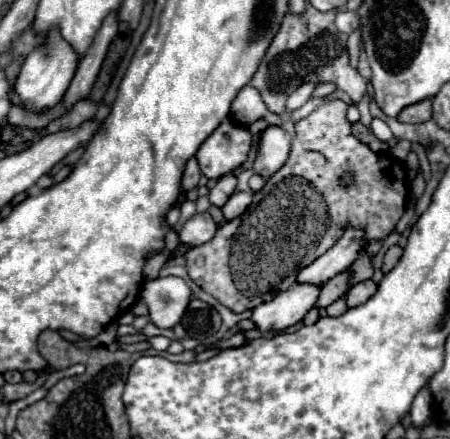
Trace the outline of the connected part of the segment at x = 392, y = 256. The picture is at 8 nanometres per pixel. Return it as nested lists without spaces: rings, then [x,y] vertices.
[[[392,246],[392,248],[388,248],[388,252],[386,252],[386,256],[384,256],[384,266],[382,266],[382,270],[384,270],[384,274],[388,274],[396,264],[398,264],[398,260],[402,258],[402,248],[400,246]]]

